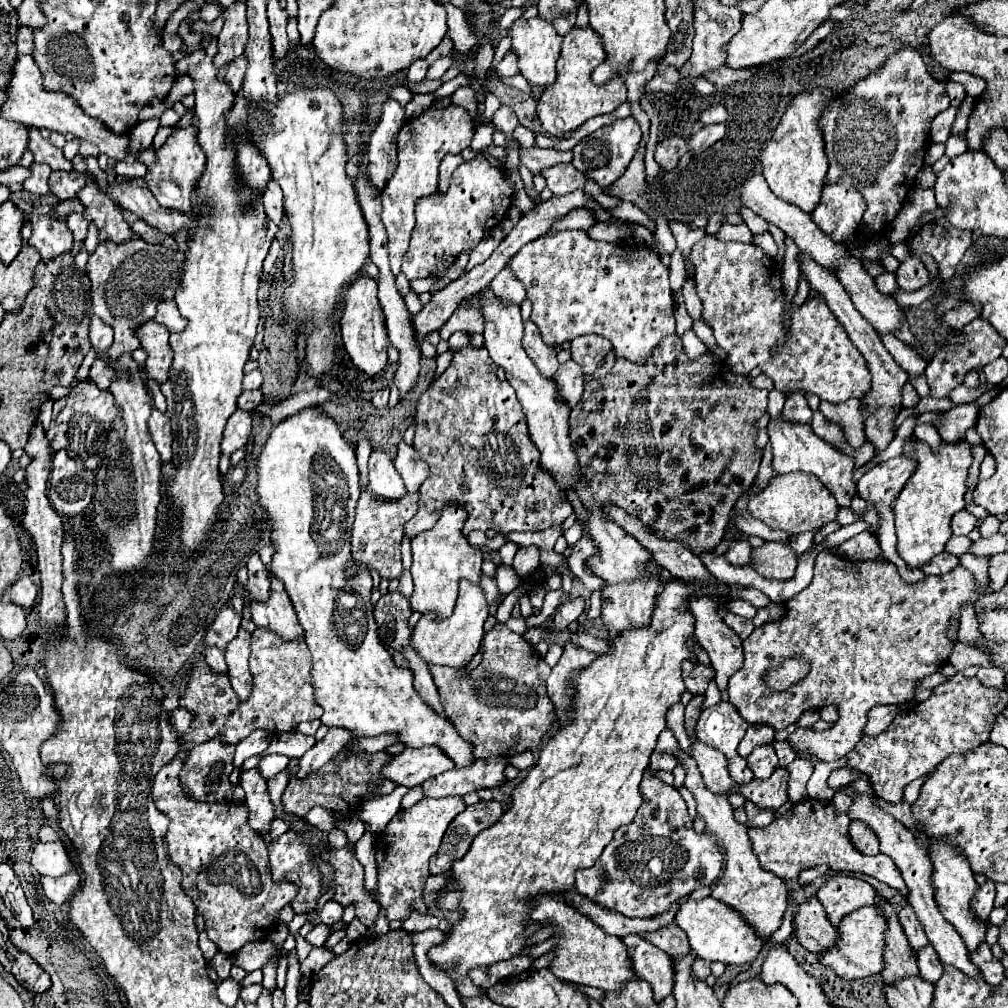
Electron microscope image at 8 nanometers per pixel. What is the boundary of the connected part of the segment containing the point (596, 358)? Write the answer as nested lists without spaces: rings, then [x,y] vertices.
[[[594,334],[578,336],[572,340],[572,358],[582,366],[584,374],[594,374],[594,370],[604,362],[606,354],[612,350],[612,344]]]

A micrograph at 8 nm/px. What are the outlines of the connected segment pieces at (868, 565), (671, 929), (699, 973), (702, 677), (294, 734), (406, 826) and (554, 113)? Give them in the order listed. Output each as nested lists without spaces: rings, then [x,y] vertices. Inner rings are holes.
[[[822,550],[814,560],[814,578],[810,586],[784,604],[784,616],[780,620],[754,628],[754,632],[744,640],[744,666],[728,680],[730,702],[738,708],[748,724],[768,724],[776,730],[794,724],[808,708],[824,708],[830,704],[836,706],[840,710],[840,720],[830,730],[822,734],[806,730],[808,738],[804,738],[804,728],[800,728],[788,738],[788,742],[796,752],[810,750],[824,762],[838,760],[858,744],[866,726],[866,714],[874,706],[894,702],[904,704],[914,700],[918,682],[938,672],[946,664],[954,648],[954,642],[948,638],[950,622],[960,620],[962,604],[970,600],[976,602],[990,586],[990,580],[986,586],[980,584],[964,566],[956,566],[948,574],[926,576],[918,584],[906,584],[896,566],[882,556],[874,560],[846,560]],[[798,656],[810,660],[806,680],[798,680],[798,684],[792,684],[786,692],[770,692],[764,680],[766,670],[770,672],[772,668],[778,668],[784,658]]]
[[[670,922],[666,928],[658,928],[658,932],[650,932],[650,936],[642,936],[642,938],[646,938],[650,944],[658,946],[660,950],[664,950],[666,954],[670,954],[674,958],[682,958],[692,952],[692,948],[686,940],[686,934],[674,922]]]
[[[696,958],[694,968],[692,968],[690,974],[692,974],[694,978],[698,978],[698,980],[706,980],[706,978],[710,976],[710,962],[708,962],[708,960],[702,960],[702,958]]]
[[[688,660],[686,664],[682,664],[682,678],[690,694],[704,694],[708,688],[708,680],[714,678],[714,668],[698,660]]]
[[[298,730],[274,734],[266,754],[286,754],[290,758],[302,758],[316,744],[314,736],[300,734]]]
[[[446,796],[446,798],[426,798],[416,802],[410,810],[399,812],[382,832],[382,844],[376,842],[376,864],[378,864],[378,888],[372,894],[378,904],[386,910],[386,918],[390,922],[394,920],[406,920],[410,916],[410,910],[426,912],[426,904],[420,898],[428,872],[428,860],[432,854],[436,854],[442,834],[448,828],[450,820],[464,812],[466,804],[462,796]]]
[[[590,26],[584,28],[572,28],[564,36],[562,52],[558,58],[558,80],[556,84],[548,86],[542,92],[542,98],[538,102],[538,116],[544,126],[544,130],[552,136],[562,136],[568,130],[578,128],[588,118],[610,114],[614,112],[622,102],[626,102],[626,86],[620,76],[616,76],[610,84],[596,86],[590,80],[592,70],[602,64],[606,58],[606,52],[602,48],[602,36],[598,36]]]

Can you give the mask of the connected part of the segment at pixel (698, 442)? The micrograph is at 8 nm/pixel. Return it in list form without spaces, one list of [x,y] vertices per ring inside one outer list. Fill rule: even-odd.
[[[676,334],[666,336],[642,366],[616,360],[606,378],[584,384],[584,394],[570,412],[570,440],[582,472],[582,484],[578,484],[582,504],[590,506],[590,500],[598,508],[618,504],[662,540],[688,544],[698,556],[714,550],[724,536],[736,500],[758,474],[762,450],[756,448],[756,420],[766,412],[766,404],[768,390],[754,388],[746,376],[732,374],[724,364],[716,366],[710,354],[690,360]]]

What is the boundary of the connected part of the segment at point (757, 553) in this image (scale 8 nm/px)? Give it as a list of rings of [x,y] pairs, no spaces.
[[[768,540],[760,548],[752,550],[752,560],[754,560],[754,570],[760,576],[772,580],[790,580],[796,570],[798,554],[782,542]]]

